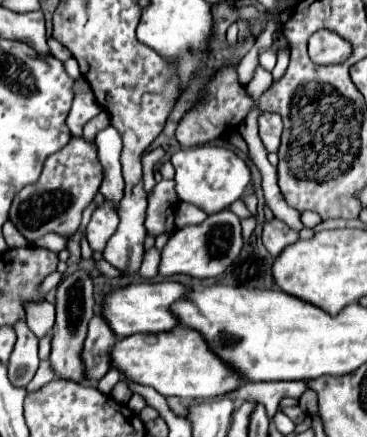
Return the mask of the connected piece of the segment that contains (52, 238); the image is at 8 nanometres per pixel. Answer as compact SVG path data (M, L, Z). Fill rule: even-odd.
M51 232L51 234L45 234L43 238L39 238L39 240L35 242L35 246L41 246L41 248L49 248L49 250L61 252L61 250L65 250L65 248L67 248L69 238L71 238L71 236L61 236L61 234Z

